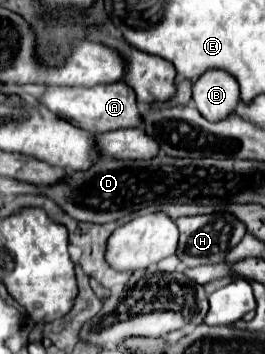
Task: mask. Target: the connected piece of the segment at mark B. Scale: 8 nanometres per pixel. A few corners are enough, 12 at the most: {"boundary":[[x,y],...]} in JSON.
{"boundary":[[209,70],[193,84],[193,104],[209,122],[239,104],[239,84]]}

